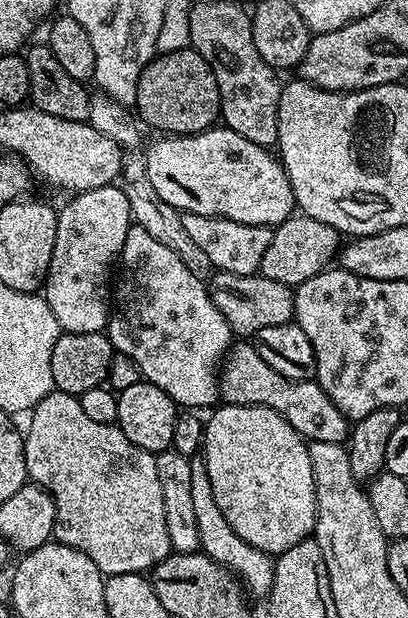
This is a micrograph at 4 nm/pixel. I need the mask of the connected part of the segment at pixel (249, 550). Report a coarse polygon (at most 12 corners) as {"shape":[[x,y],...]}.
{"shape":[[190,459],[199,551],[227,568],[249,597],[267,597],[273,557],[222,518],[206,462]]}

